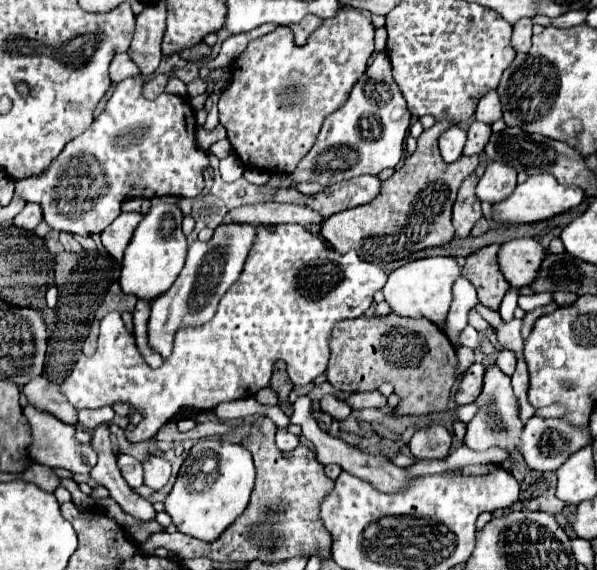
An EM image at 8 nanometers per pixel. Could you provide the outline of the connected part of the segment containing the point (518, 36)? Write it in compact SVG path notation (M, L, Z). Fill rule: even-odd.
M523 17L521 21L517 21L513 25L513 39L511 43L515 45L515 51L523 51L527 53L527 49L531 47L531 19Z

